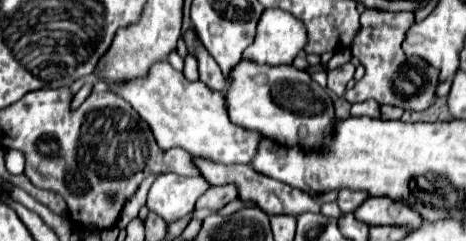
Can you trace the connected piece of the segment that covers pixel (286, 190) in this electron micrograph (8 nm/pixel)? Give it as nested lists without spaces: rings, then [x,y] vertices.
[[[197,161],[197,167],[201,169],[203,177],[211,183],[211,185],[229,185],[229,183],[235,183],[237,189],[239,189],[239,199],[243,201],[255,201],[267,215],[293,215],[293,217],[299,217],[301,213],[319,213],[319,203],[315,201],[313,195],[297,189],[297,187],[291,187],[287,183],[281,183],[281,181],[275,181],[259,171],[255,171],[251,165],[215,165],[213,161]]]

